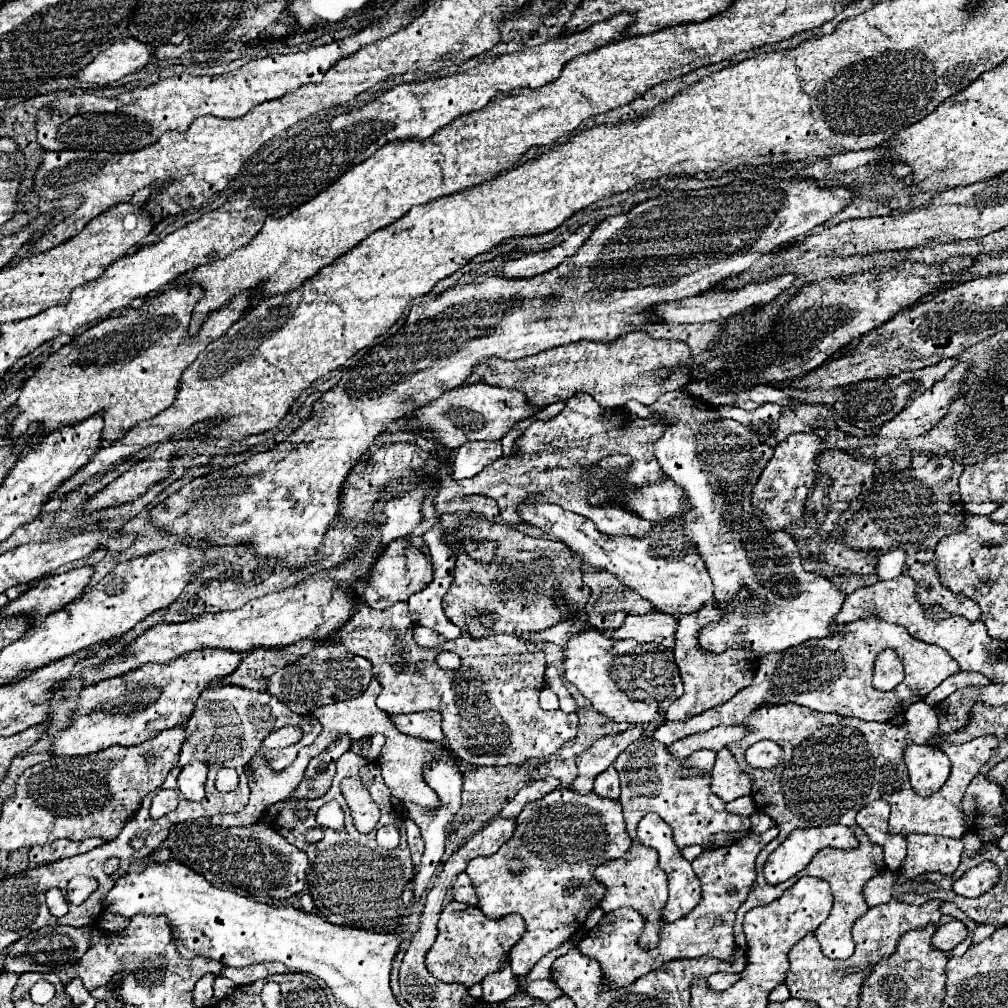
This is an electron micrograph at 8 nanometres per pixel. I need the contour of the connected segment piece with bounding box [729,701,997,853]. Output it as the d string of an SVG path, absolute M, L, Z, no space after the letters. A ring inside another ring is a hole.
M917 701L907 709L907 721L903 727L895 727L891 723L861 721L835 713L819 713L795 703L759 707L759 711L753 711L747 717L745 727L749 733L739 743L731 743L729 751L735 755L738 765L753 777L751 797L755 799L757 811L767 813L777 821L779 837L771 841L767 853L775 851L791 831L801 827L821 827L835 823L855 827L857 811L871 799L881 797L885 797L893 807L888 824L890 834L907 836L919 833L961 839L967 827L959 803L971 779L997 749L995 737L977 737L963 745L949 743L945 739L945 733L939 733L935 709L925 701ZM761 739L775 741L783 749L783 759L779 767L773 767L773 771L746 766L744 755L747 747ZM909 741L929 747L933 745L951 757L953 771L935 795L921 797L911 789L907 767L903 763L903 747Z

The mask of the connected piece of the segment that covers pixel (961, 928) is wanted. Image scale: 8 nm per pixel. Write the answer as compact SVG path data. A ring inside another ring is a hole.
M949 921L945 925L939 925L939 929L935 931L931 945L939 951L949 953L951 949L955 949L955 945L959 945L963 939L967 937L967 927L961 921Z

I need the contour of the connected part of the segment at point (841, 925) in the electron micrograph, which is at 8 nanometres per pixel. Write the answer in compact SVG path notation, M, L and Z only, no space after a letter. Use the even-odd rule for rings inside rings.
M855 833L861 841L861 847L855 851L843 851L840 849L825 848L817 853L811 863L807 865L807 869L803 869L803 875L815 875L825 879L831 885L835 903L831 909L831 915L827 917L825 925L821 925L815 931L817 941L821 943L821 951L829 957L829 959L849 959L853 955L853 937L851 937L851 927L855 923L855 919L863 917L867 913L867 903L863 899L863 885L875 877L881 869L883 869L883 849L879 845L873 845L865 833Z

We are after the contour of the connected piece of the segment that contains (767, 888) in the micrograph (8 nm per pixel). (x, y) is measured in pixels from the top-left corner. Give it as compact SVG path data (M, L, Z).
M797 873L793 879L787 879L785 883L779 883L779 885L769 885L767 881L757 881L757 883L755 883L755 887L753 887L751 893L749 893L749 899L747 899L747 901L739 907L739 911L737 911L737 921L735 921L735 943L737 943L737 947L745 949L745 939L741 939L741 925L743 925L745 913L747 913L749 909L757 907L757 905L767 905L767 903L779 899L779 897L783 895L783 891L789 889L799 877L801 877L801 873Z

